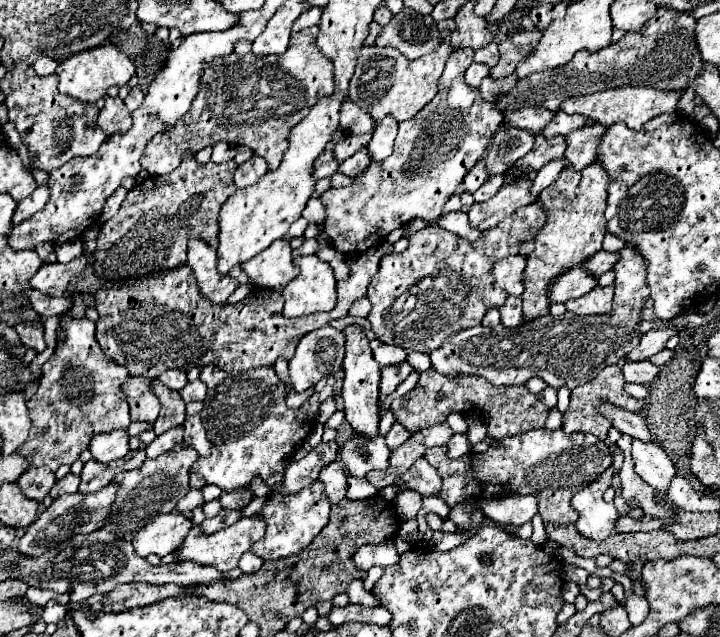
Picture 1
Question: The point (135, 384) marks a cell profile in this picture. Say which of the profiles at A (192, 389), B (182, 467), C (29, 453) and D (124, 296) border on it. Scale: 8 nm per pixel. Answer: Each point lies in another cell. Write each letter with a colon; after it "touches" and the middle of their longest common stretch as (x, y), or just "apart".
A: apart
B: apart
C: touches (125, 398)
D: touches (142, 376)

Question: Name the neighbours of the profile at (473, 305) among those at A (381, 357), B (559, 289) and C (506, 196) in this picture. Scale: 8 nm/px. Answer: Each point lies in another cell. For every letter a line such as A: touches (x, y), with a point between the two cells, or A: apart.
A: touches (391, 343)
B: apart
C: touches (507, 216)

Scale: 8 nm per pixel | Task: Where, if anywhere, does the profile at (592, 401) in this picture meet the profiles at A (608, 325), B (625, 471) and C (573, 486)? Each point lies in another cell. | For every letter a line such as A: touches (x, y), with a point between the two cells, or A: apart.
A: touches (594, 377)
B: apart
C: touches (582, 432)

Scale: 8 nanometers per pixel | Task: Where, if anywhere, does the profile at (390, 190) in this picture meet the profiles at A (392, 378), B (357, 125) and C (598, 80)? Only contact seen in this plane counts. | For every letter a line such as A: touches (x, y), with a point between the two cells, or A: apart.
A: apart
B: apart
C: touches (497, 109)

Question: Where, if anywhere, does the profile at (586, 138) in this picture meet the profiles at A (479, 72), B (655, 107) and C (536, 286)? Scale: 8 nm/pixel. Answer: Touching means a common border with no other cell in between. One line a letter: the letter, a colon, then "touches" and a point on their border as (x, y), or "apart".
A: apart
B: touches (601, 123)
C: touches (583, 168)

